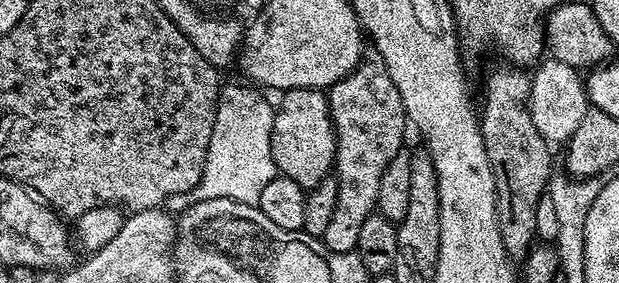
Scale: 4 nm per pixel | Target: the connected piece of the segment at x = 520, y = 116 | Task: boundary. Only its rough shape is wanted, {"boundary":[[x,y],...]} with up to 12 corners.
{"boundary":[[495,69],[479,119],[499,234],[521,262],[551,183],[530,73]]}

